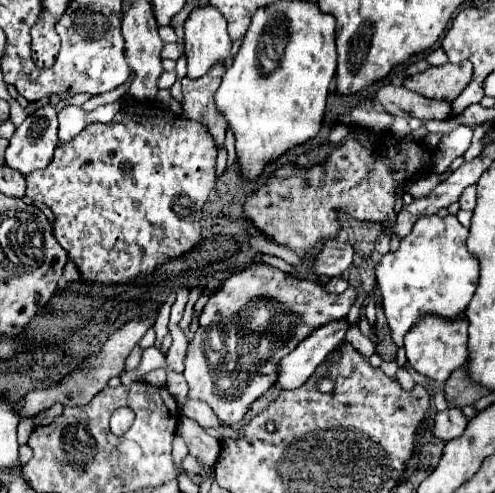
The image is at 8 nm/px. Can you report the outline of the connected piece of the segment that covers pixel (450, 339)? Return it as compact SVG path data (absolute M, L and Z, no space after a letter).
M423 317L415 329L411 329L407 333L405 339L405 353L407 353L407 361L409 365L425 375L431 377L439 383L445 383L449 379L449 375L457 369L463 367L467 361L467 319L457 319L447 323L445 319L435 319L435 317Z

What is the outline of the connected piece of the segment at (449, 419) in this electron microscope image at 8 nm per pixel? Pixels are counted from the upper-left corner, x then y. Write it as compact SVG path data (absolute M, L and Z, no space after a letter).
M447 409L435 415L433 419L433 435L443 439L443 441L451 441L455 437L459 437L467 427L467 417L459 411L459 409Z

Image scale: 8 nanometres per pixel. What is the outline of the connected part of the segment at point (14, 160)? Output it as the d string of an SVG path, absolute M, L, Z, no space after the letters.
M45 105L15 129L5 151L5 165L27 177L51 163L57 143L57 113Z

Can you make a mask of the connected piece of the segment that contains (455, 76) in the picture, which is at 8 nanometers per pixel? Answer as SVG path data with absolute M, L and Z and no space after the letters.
M463 61L459 65L447 63L441 67L431 67L423 73L411 75L403 81L403 87L429 97L429 99L447 99L453 101L461 95L461 91L469 85L473 77L471 63Z

